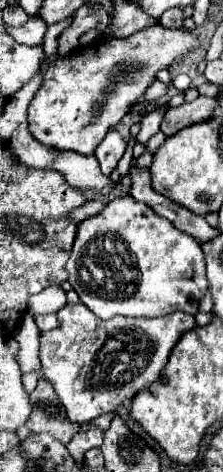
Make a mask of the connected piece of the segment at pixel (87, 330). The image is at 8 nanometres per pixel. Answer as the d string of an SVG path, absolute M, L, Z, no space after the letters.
M68 303L58 311L60 325L48 333L40 335L40 363L42 363L42 375L48 379L70 421L74 423L88 423L104 413L116 411L124 401L132 399L140 389L146 389L160 377L164 365L168 363L170 351L180 341L180 337L196 327L196 321L192 315L176 311L168 313L164 317L112 317L112 319L100 319L96 317L84 303Z

